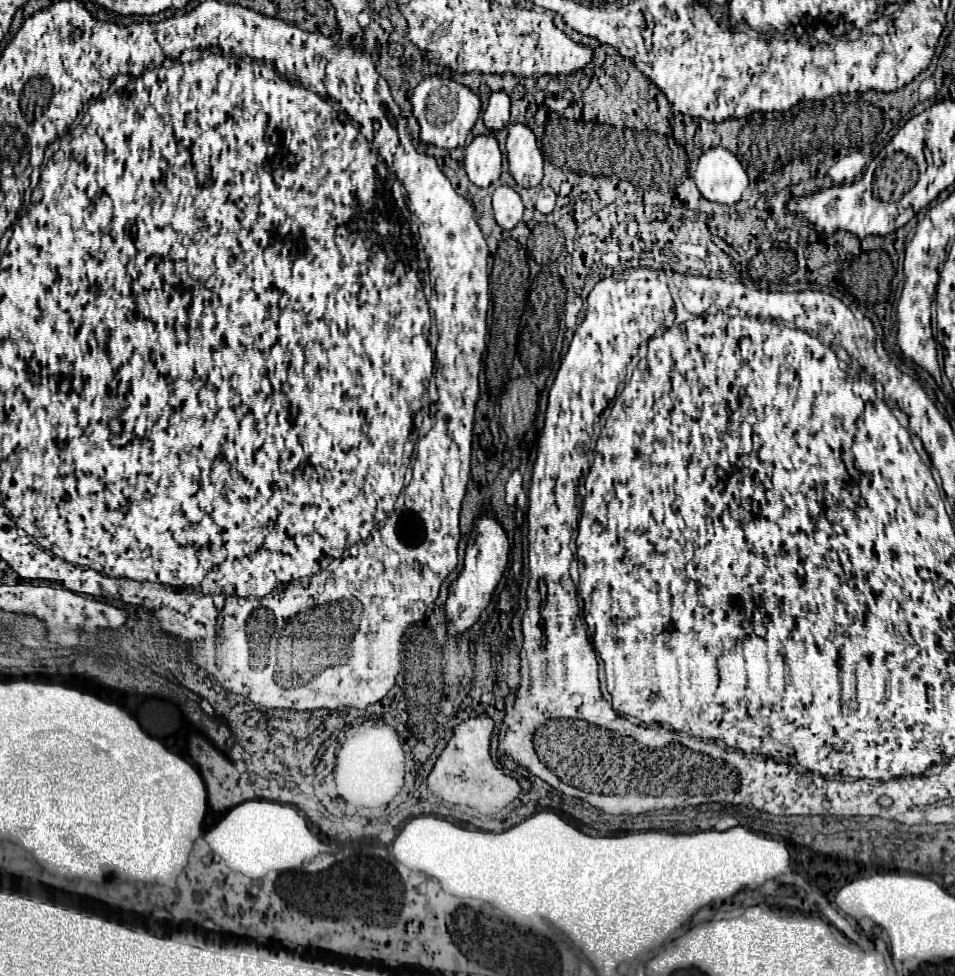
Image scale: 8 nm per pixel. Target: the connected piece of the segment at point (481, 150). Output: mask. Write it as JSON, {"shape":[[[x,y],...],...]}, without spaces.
{"shape":[[[479,135],[467,147],[467,175],[477,187],[489,187],[501,175],[501,151],[493,135]]]}

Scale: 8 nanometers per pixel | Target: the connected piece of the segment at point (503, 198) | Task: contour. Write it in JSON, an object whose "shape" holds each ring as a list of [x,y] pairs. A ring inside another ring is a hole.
{"shape":[[[507,185],[497,187],[493,193],[493,213],[495,213],[497,225],[511,231],[521,221],[521,215],[523,215],[523,203],[519,193],[515,193]]]}

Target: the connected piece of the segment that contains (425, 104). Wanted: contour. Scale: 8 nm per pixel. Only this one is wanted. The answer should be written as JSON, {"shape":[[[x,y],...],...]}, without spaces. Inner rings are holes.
{"shape":[[[439,75],[425,77],[415,87],[411,103],[413,103],[413,115],[417,117],[417,123],[421,127],[419,129],[421,143],[443,149],[455,149],[461,143],[465,145],[465,139],[471,133],[481,109],[481,101],[475,93],[471,93],[471,89],[455,83],[453,79],[443,79]]]}

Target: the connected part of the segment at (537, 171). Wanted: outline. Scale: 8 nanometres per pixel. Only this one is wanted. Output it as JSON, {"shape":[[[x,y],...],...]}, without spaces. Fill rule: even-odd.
{"shape":[[[515,123],[509,127],[507,161],[509,161],[509,173],[513,175],[519,187],[535,187],[541,183],[543,153],[537,147],[533,131],[523,123]]]}

